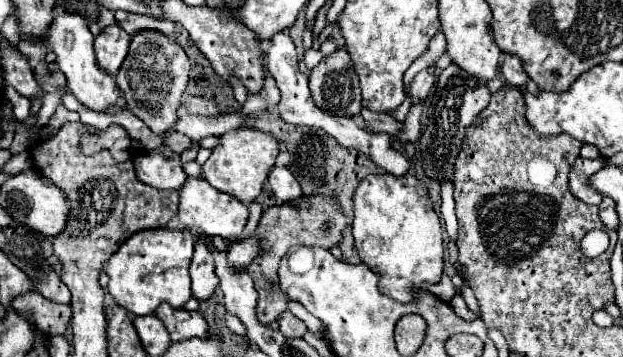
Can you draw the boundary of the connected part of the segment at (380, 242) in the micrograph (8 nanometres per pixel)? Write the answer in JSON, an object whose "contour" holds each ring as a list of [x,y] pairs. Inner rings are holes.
{"contour":[[[410,168],[404,176],[376,174],[364,178],[354,196],[352,236],[360,260],[380,276],[380,292],[396,302],[414,302],[416,292],[438,284],[444,270],[444,246],[440,218],[428,196],[428,188]]]}

